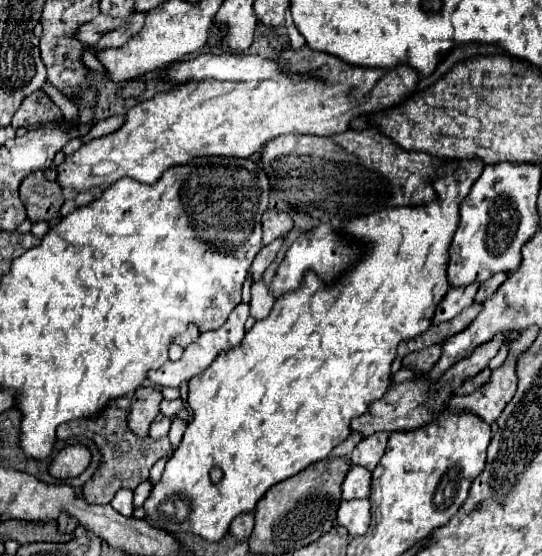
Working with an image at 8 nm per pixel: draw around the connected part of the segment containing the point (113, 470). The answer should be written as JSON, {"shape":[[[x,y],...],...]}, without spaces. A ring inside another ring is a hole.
{"shape":[[[122,396],[120,400],[114,400],[100,416],[92,420],[74,420],[68,424],[62,424],[58,428],[58,440],[74,442],[80,438],[92,440],[100,450],[100,466],[92,474],[92,478],[82,486],[82,494],[90,504],[108,504],[114,494],[120,488],[134,490],[138,484],[148,480],[150,468],[160,458],[170,458],[174,448],[168,440],[152,440],[152,438],[140,438],[128,428],[128,414],[130,414],[130,396]]]}

